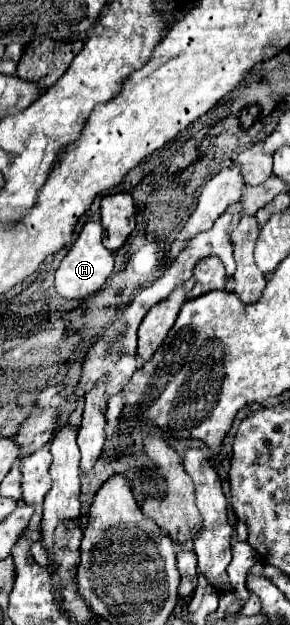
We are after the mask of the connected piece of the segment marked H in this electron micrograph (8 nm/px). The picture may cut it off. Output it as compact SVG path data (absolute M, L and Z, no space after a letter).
M87 222L55 272L55 288L59 296L67 300L83 300L105 284L105 280L113 272L113 252L107 250L101 240L103 240L103 226L97 222Z

